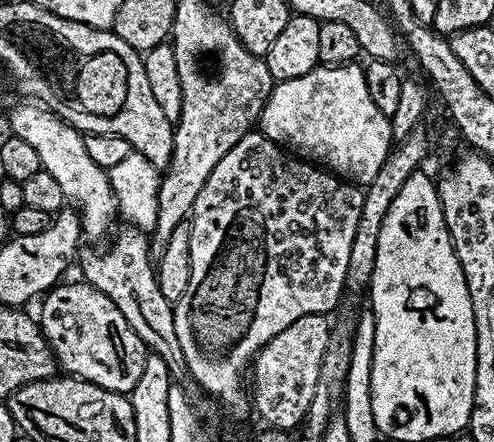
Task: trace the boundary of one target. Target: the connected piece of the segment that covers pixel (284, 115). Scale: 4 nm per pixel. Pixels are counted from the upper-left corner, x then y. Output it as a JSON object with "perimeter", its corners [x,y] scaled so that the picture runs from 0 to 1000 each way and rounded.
{"perimeter":[[[638,167],[628,174],[630,199],[605,199],[613,195],[551,197],[532,253],[520,274],[522,296],[543,308],[555,326],[575,339],[595,339],[621,357],[646,353],[648,373],[692,394],[704,410],[721,419],[747,419],[755,412],[755,403],[763,403],[763,385],[771,385],[771,376],[783,364],[783,353],[796,333],[791,274],[757,238],[735,167],[723,167],[723,172],[646,170]]]}

